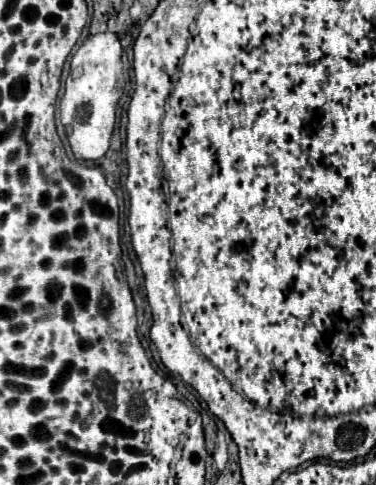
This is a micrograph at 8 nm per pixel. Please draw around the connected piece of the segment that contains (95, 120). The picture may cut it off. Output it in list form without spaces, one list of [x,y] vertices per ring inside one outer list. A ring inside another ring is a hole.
[[[101,32],[89,36],[71,58],[71,72],[65,80],[65,92],[59,104],[59,112],[73,156],[77,160],[97,160],[109,148],[109,140],[115,126],[117,102],[125,84],[122,54],[123,48],[117,34]]]

